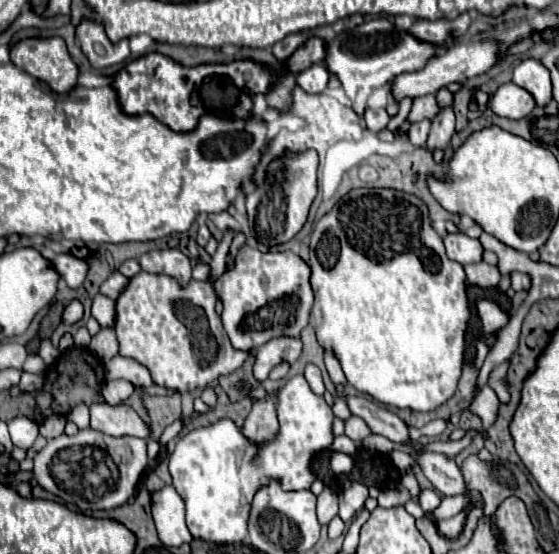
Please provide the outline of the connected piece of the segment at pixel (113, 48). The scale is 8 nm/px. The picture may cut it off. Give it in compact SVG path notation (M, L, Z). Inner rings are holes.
M83 21L77 27L77 41L95 69L121 63L129 57L129 41L123 39L121 43L111 43L103 31L103 25L93 21Z

